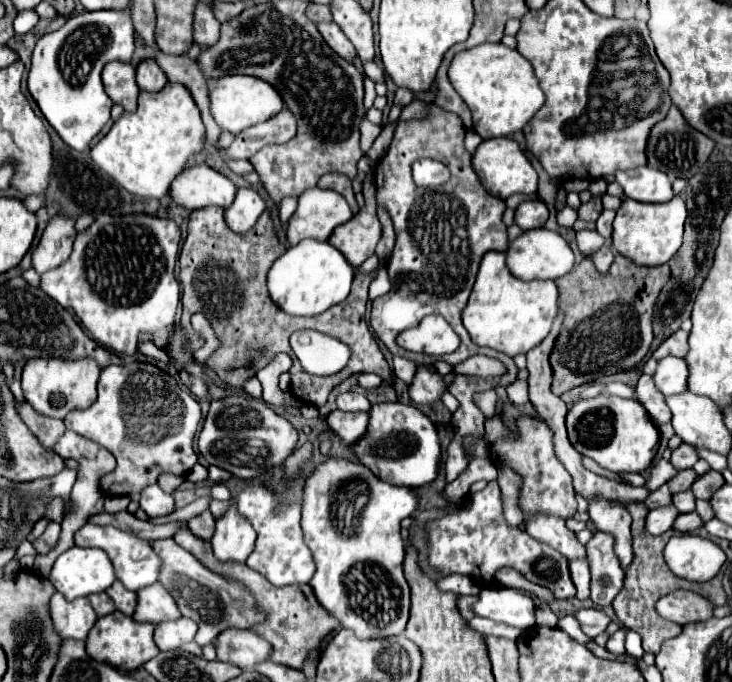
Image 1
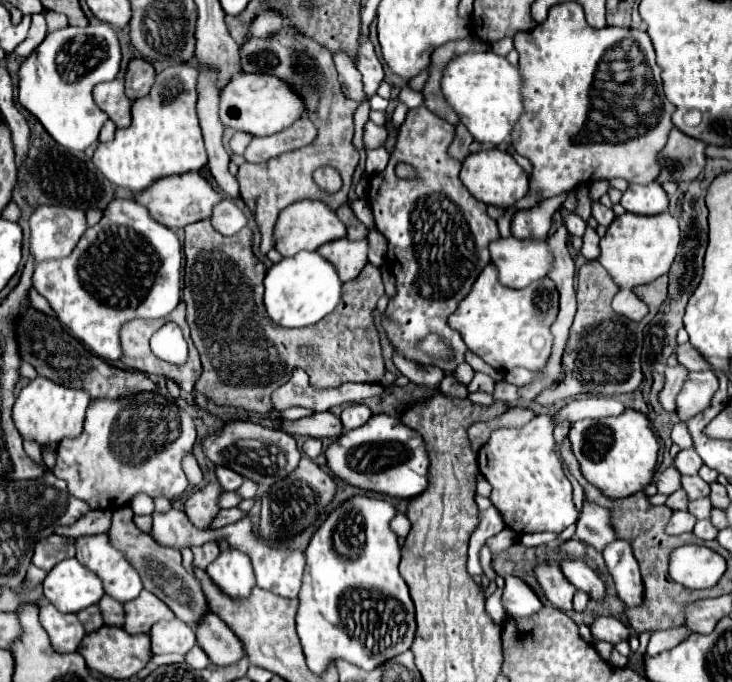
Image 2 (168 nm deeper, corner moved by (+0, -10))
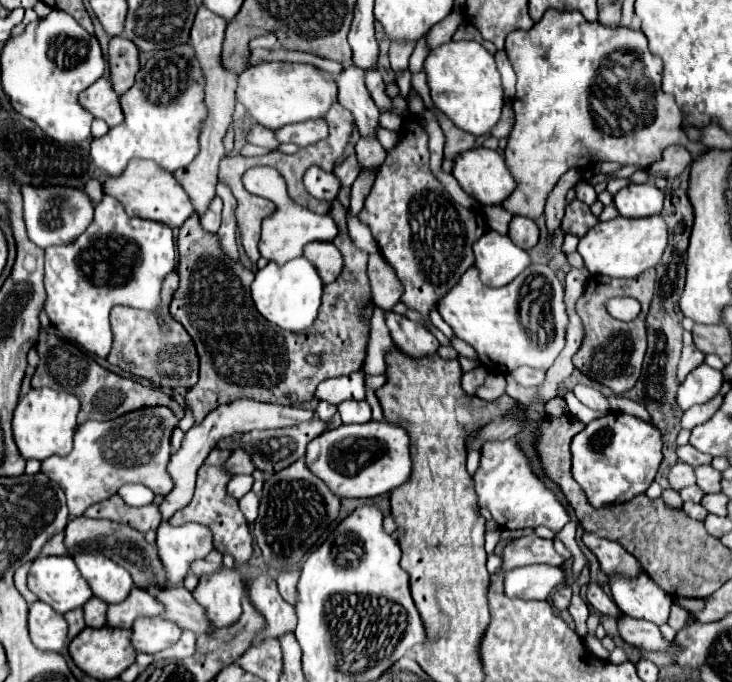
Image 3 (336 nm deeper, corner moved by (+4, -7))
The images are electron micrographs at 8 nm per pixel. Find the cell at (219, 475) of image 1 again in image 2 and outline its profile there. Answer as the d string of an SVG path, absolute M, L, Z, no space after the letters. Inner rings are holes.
M216 467L216 477L218 477L218 481L222 483L222 487L226 491L236 491L244 481L242 475L238 475L236 471L230 471L226 467Z

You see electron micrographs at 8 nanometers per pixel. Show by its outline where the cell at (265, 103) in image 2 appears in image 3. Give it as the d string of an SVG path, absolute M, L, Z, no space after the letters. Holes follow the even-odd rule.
M260 62L240 74L236 102L240 102L258 124L276 130L286 124L322 118L324 112L330 110L330 106L336 102L336 84L330 74L310 64Z

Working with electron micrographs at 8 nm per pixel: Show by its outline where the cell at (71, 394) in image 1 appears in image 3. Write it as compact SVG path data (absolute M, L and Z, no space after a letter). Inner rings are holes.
M32 388L24 398L20 398L14 410L14 440L20 454L36 460L44 460L52 454L66 454L72 448L76 432L76 416L80 412L80 400L68 392L56 392L52 388Z

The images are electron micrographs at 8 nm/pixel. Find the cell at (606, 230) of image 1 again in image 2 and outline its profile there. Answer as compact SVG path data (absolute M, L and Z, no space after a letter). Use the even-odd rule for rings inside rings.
M592 201L592 217L594 217L600 225L608 227L616 215L614 215L614 211L612 211L610 207L604 207L600 201Z

